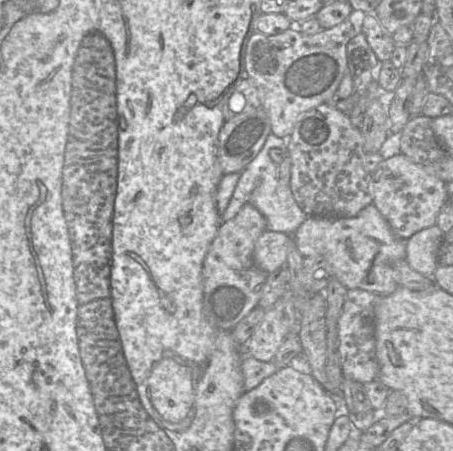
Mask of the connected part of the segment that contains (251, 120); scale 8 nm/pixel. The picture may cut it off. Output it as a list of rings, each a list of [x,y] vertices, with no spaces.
[[[261,107],[241,111],[225,121],[219,132],[217,147],[222,175],[241,173],[257,156],[271,133],[270,120]]]

